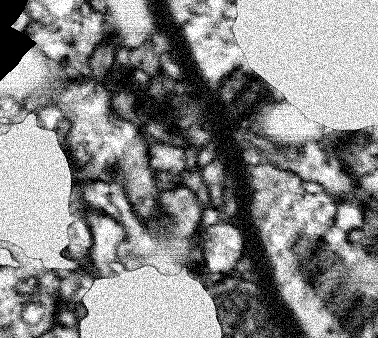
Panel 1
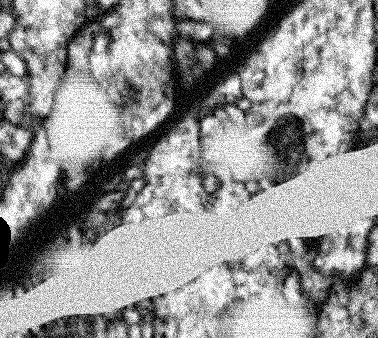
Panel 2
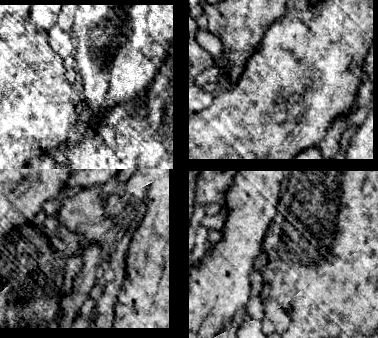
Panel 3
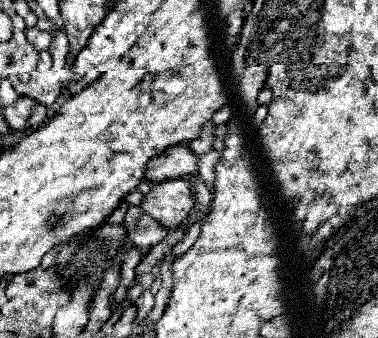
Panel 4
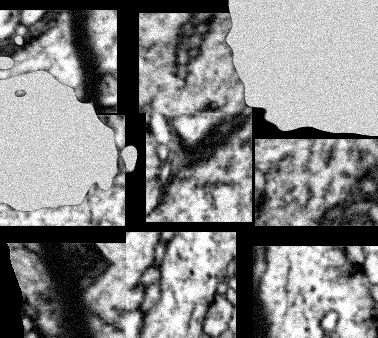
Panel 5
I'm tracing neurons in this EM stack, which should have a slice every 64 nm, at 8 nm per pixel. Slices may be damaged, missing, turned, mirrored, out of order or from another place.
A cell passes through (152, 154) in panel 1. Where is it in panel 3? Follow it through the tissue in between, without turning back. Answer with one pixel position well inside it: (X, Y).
(329, 147)

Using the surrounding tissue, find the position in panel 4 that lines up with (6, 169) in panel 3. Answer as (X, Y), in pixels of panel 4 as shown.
(82, 160)

